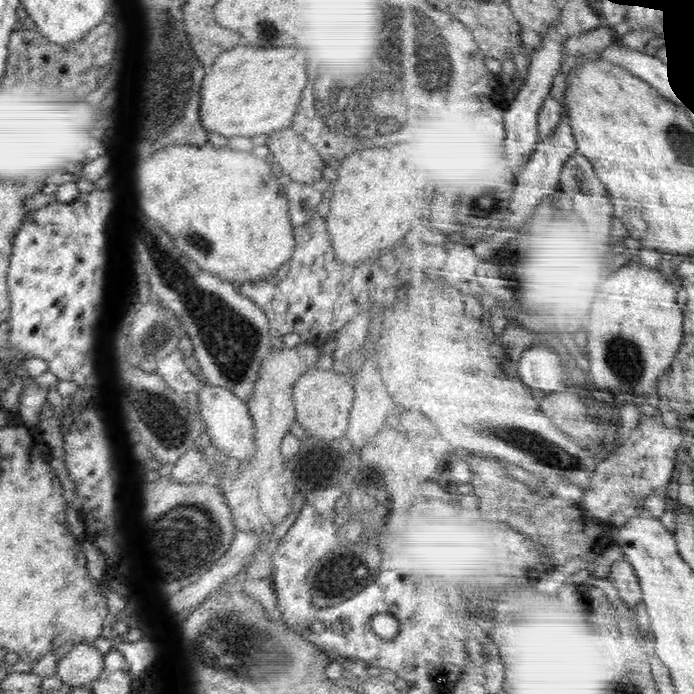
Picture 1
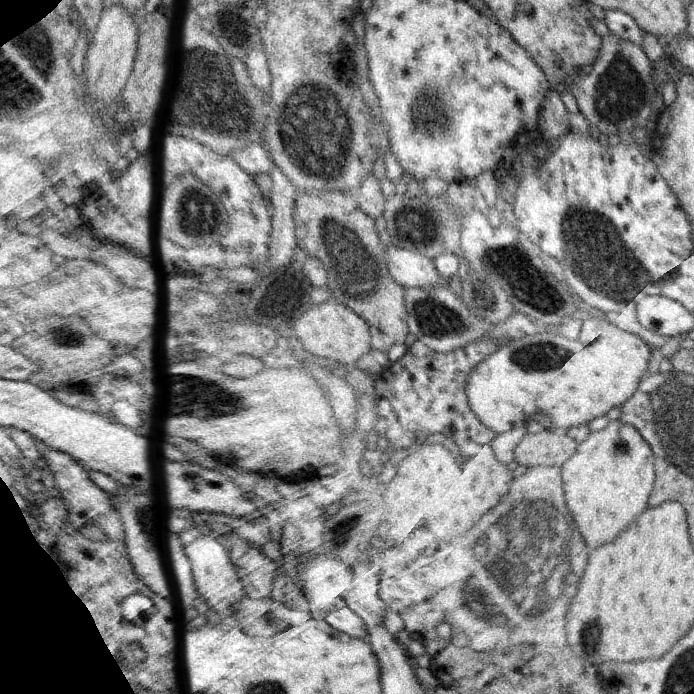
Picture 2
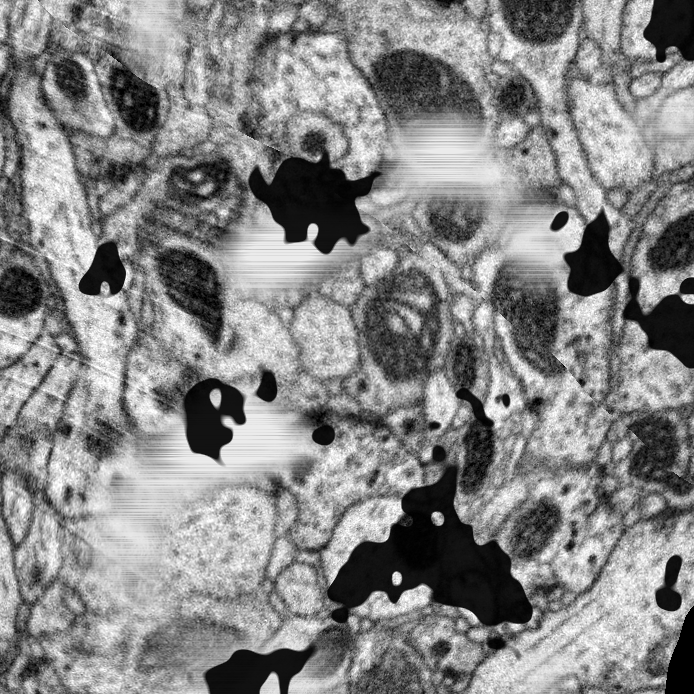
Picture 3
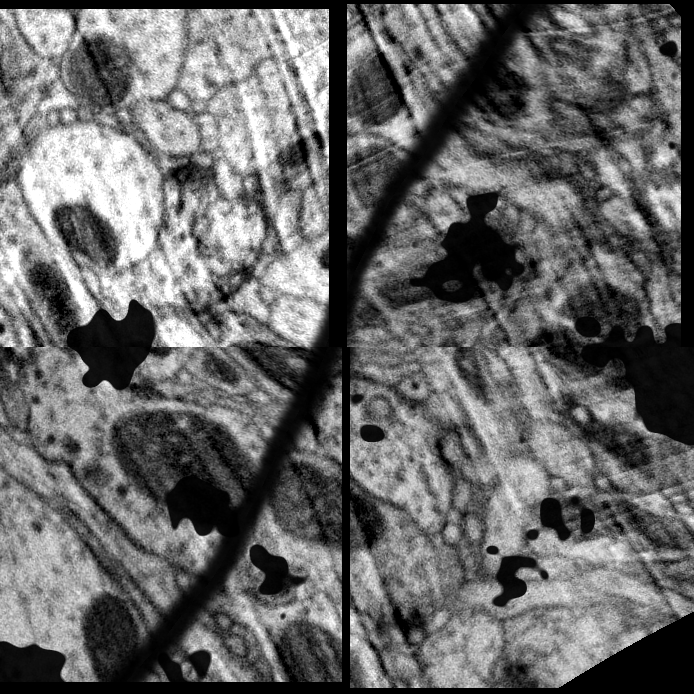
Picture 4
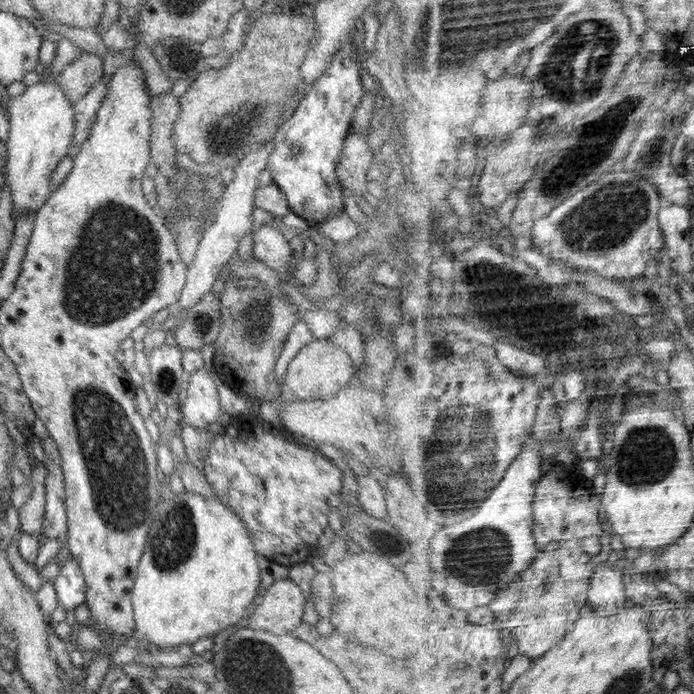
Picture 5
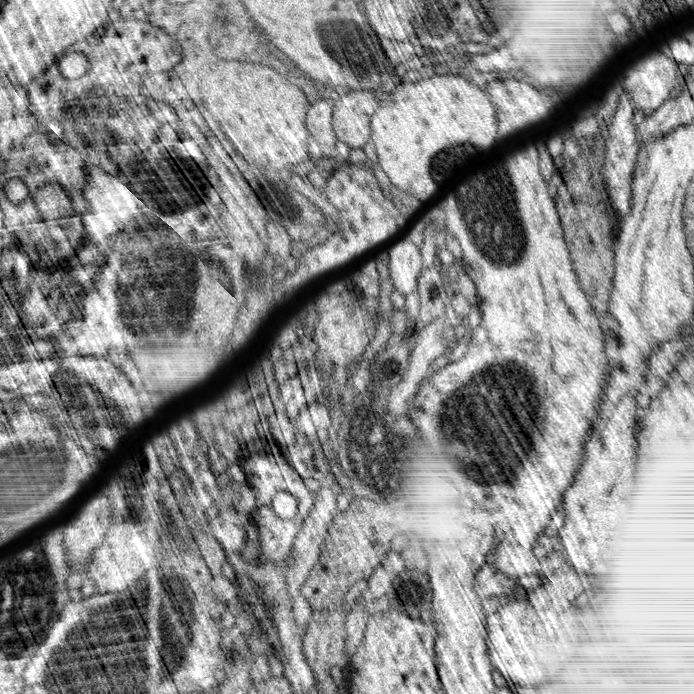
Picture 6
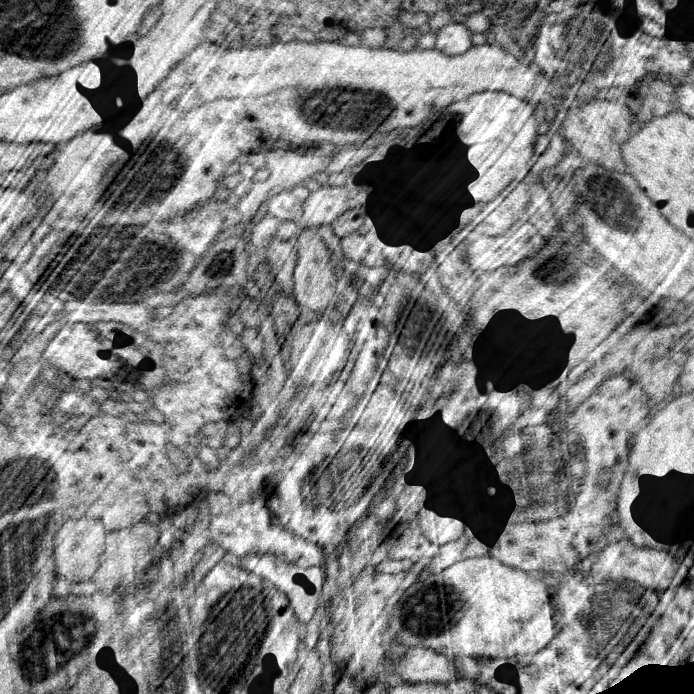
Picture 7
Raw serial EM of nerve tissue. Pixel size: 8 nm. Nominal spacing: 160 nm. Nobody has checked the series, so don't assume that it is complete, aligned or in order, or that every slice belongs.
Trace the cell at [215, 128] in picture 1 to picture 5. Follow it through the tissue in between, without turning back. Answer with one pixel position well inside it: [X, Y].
[291, 689]

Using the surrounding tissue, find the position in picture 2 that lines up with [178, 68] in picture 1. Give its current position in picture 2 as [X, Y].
[672, 447]

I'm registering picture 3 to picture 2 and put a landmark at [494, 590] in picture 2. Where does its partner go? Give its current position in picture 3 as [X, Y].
[134, 650]

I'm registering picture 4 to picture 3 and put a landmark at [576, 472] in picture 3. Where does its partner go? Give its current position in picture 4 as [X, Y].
[34, 373]

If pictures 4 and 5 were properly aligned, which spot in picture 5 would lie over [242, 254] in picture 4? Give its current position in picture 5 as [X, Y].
[310, 463]

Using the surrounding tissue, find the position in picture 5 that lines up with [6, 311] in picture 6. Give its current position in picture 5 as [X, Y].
[607, 416]

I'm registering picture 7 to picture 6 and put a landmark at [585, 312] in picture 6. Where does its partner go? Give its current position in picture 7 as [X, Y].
[214, 47]

